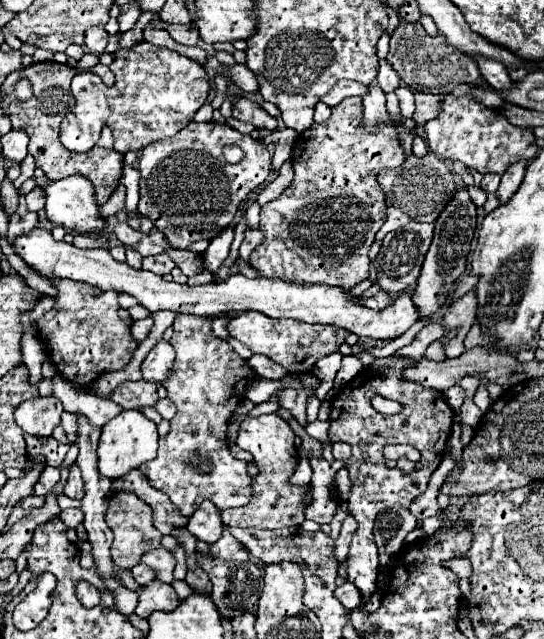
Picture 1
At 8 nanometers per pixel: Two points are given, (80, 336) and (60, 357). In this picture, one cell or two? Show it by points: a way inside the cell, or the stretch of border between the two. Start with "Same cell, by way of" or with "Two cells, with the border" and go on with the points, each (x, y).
Same cell, by way of (63, 340)

